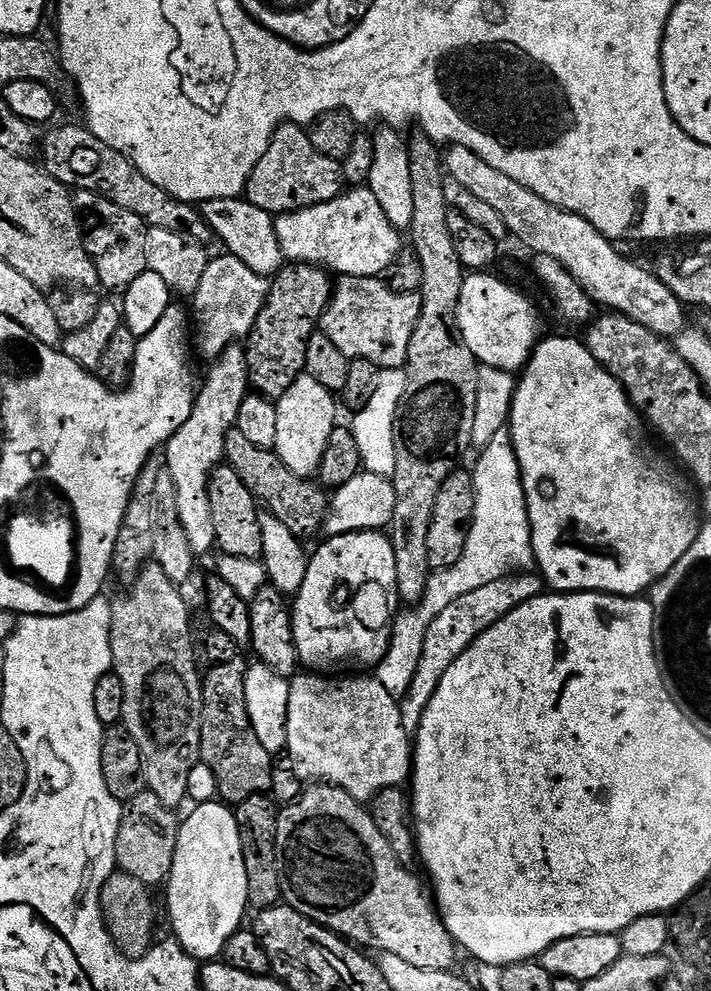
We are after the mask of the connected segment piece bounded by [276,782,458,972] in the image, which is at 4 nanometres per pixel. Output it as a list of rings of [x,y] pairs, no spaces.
[[[316,782],[311,786],[305,787],[293,804],[283,805],[279,809],[276,818],[276,857],[278,858],[278,870],[280,871],[280,881],[282,882],[283,903],[294,910],[298,910],[298,914],[310,918],[314,923],[320,924],[324,928],[329,928],[337,936],[351,942],[353,945],[359,946],[361,949],[369,950],[368,948],[373,948],[373,953],[376,954],[381,952],[398,954],[398,958],[403,958],[405,962],[410,962],[410,966],[418,966],[418,970],[446,972],[457,967],[456,952],[458,953],[458,945],[453,940],[452,935],[444,929],[444,922],[440,918],[439,911],[433,897],[430,895],[429,889],[425,885],[425,889],[420,885],[419,878],[412,873],[413,869],[409,865],[398,862],[398,858],[394,858],[394,850],[390,850],[390,842],[386,842],[386,838],[382,838],[382,830],[378,830],[371,811],[361,801],[353,798],[346,790],[342,790],[333,784]]]

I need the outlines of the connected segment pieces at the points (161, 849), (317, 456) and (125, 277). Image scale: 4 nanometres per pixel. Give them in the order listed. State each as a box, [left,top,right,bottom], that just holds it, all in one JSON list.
[[116,790,181,886],[274,374,338,478],[74,191,149,294]]

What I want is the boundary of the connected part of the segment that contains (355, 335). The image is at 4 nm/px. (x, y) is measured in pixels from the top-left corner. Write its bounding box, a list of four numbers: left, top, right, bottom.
[319,276,421,369]

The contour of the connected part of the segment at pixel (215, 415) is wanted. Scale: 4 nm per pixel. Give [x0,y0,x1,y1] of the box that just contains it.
[166,346,250,554]

